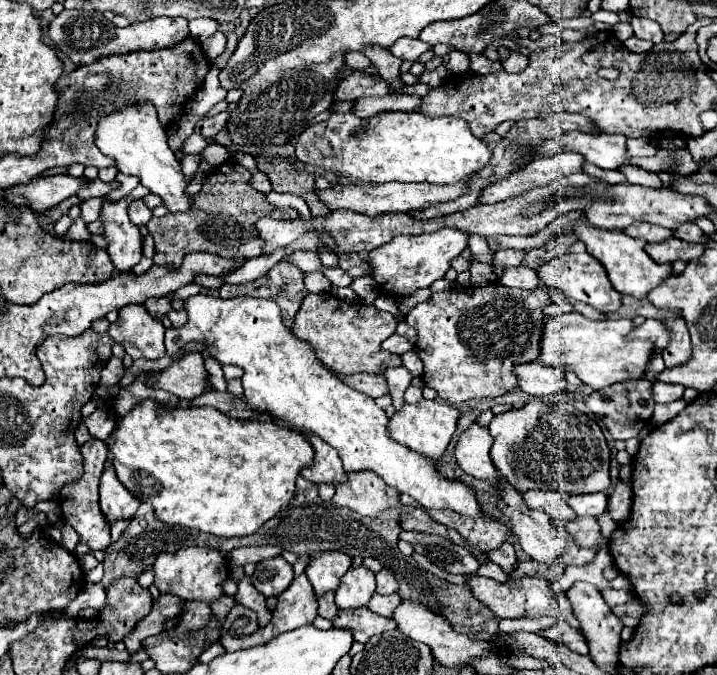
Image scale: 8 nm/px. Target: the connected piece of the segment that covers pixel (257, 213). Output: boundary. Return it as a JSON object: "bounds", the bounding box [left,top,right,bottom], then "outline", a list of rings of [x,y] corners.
{"bounds":[148,161,298,263],"outline":[[[230,161],[216,167],[206,179],[198,195],[194,195],[196,207],[184,215],[164,215],[160,219],[152,217],[148,221],[148,231],[154,237],[156,253],[152,261],[162,263],[182,263],[186,253],[194,251],[216,251],[216,255],[240,255],[258,257],[260,239],[252,231],[252,223],[262,217],[272,219],[298,219],[298,211],[290,207],[272,205],[264,193],[252,187],[252,173],[244,165]]]}

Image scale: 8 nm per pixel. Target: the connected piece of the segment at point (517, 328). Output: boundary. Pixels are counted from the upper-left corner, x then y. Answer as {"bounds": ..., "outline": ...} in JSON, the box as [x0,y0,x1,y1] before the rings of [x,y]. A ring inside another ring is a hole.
{"bounds":[404,283,552,405],"outline":[[[490,283],[484,287],[468,285],[464,289],[450,289],[432,293],[424,303],[412,307],[404,321],[416,329],[416,351],[424,363],[424,383],[432,387],[450,405],[464,403],[468,399],[500,397],[518,389],[518,377],[514,367],[520,363],[532,363],[540,357],[540,339],[544,331],[544,305],[552,303],[550,289],[538,285],[532,291],[512,289],[502,283]]]}

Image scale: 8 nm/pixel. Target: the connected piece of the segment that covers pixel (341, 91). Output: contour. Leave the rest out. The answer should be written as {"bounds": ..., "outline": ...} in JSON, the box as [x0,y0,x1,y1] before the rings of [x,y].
{"bounds":[336,73,390,101],"outline":[[[352,73],[340,83],[340,87],[336,91],[336,99],[356,101],[366,95],[386,95],[386,93],[390,93],[390,91],[388,91],[388,85],[384,83],[384,79],[380,79],[380,75]]]}

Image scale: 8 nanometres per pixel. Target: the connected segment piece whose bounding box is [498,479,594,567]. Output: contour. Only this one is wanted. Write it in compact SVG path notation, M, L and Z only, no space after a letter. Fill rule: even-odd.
M502 479L502 485L504 485L504 491L502 491L498 509L500 509L506 517L510 517L512 531L518 535L520 547L522 547L534 561L544 563L544 565L550 565L550 563L556 559L556 553L562 555L564 567L572 567L572 565L580 567L580 565L588 565L590 561L594 561L594 551L592 551L592 549L582 549L582 547L578 547L578 545L572 541L572 537L570 537L564 529L558 529L558 527L550 521L550 517L548 517L546 513L534 511L534 509L526 507L522 495L520 495L514 487L510 487L504 479Z

